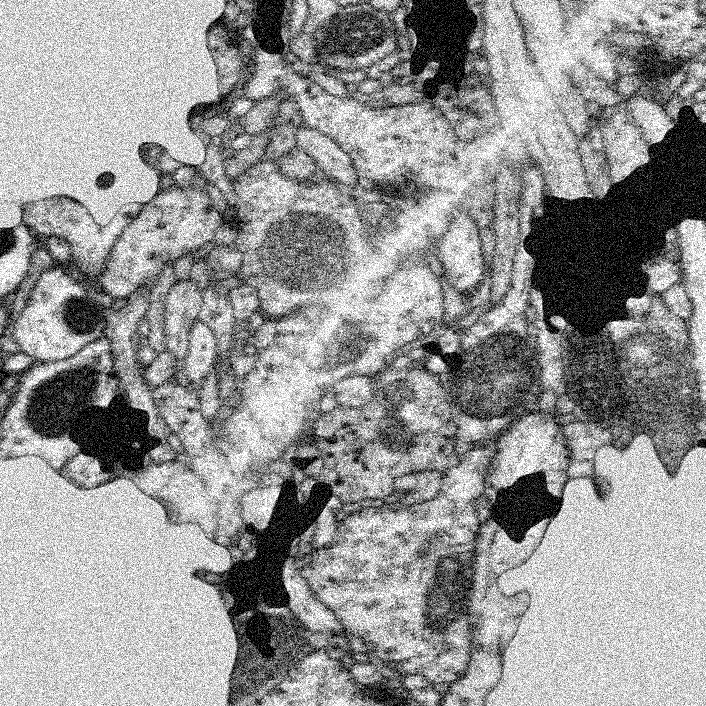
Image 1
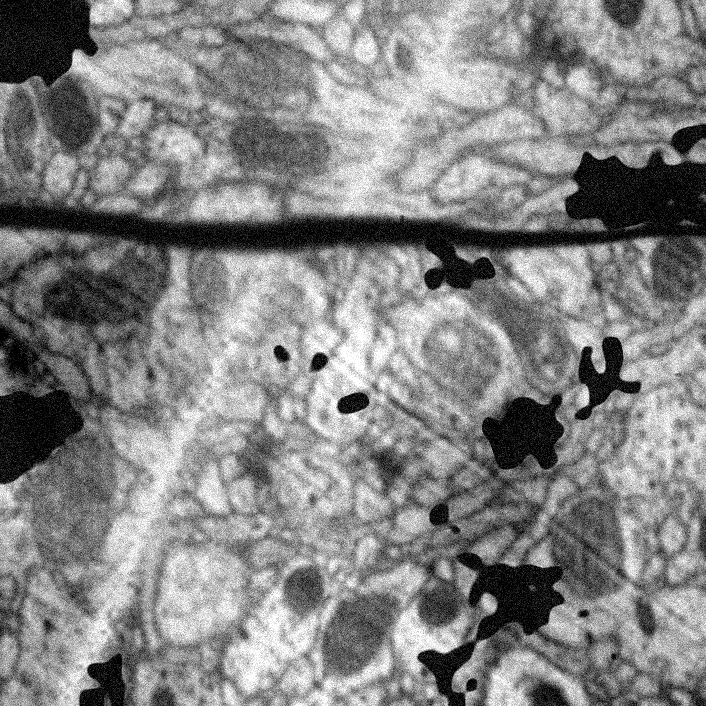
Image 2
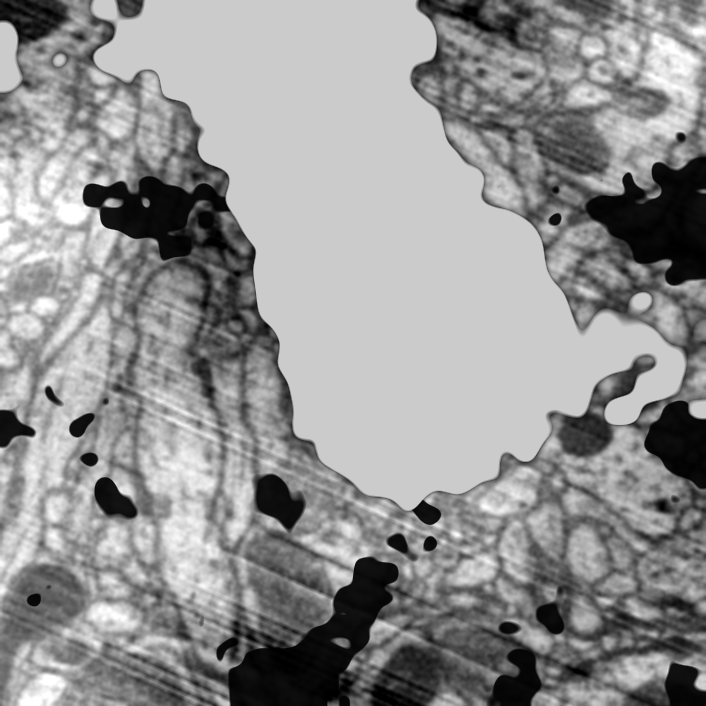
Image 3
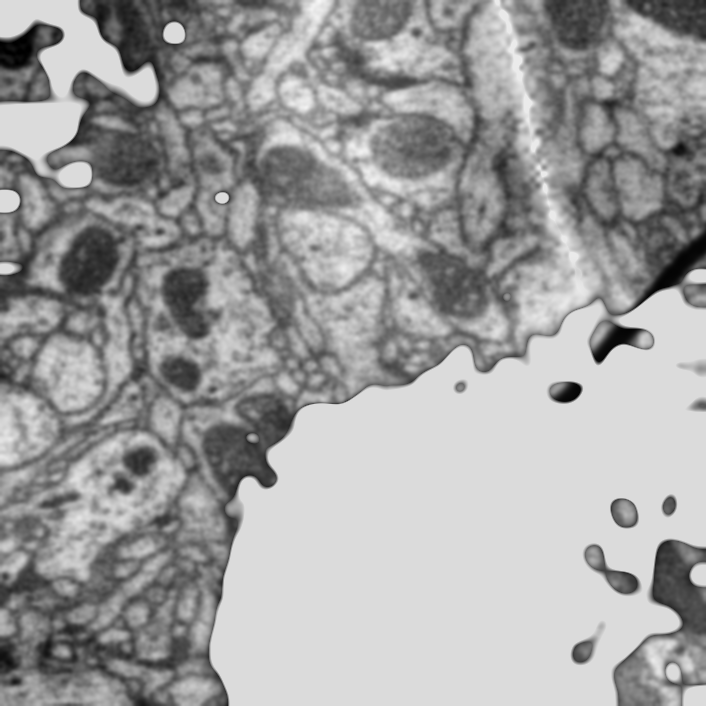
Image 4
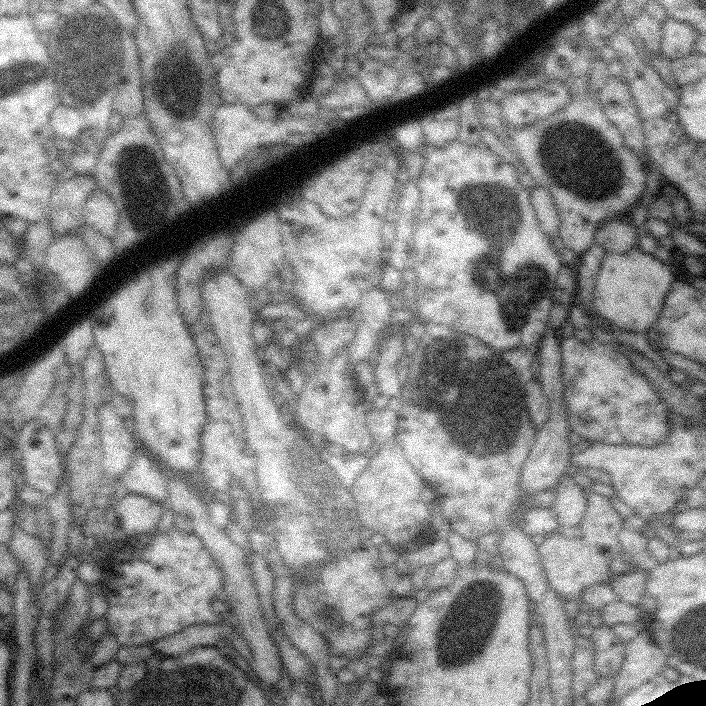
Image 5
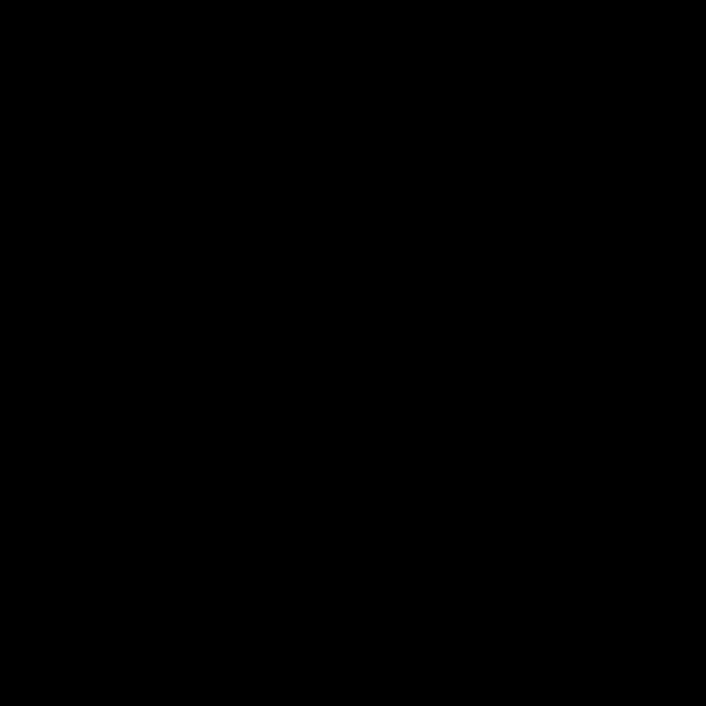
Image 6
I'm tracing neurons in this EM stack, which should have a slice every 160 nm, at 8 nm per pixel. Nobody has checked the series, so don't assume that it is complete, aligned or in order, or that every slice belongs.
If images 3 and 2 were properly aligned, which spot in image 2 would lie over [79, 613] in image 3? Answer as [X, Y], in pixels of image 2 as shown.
[58, 145]

